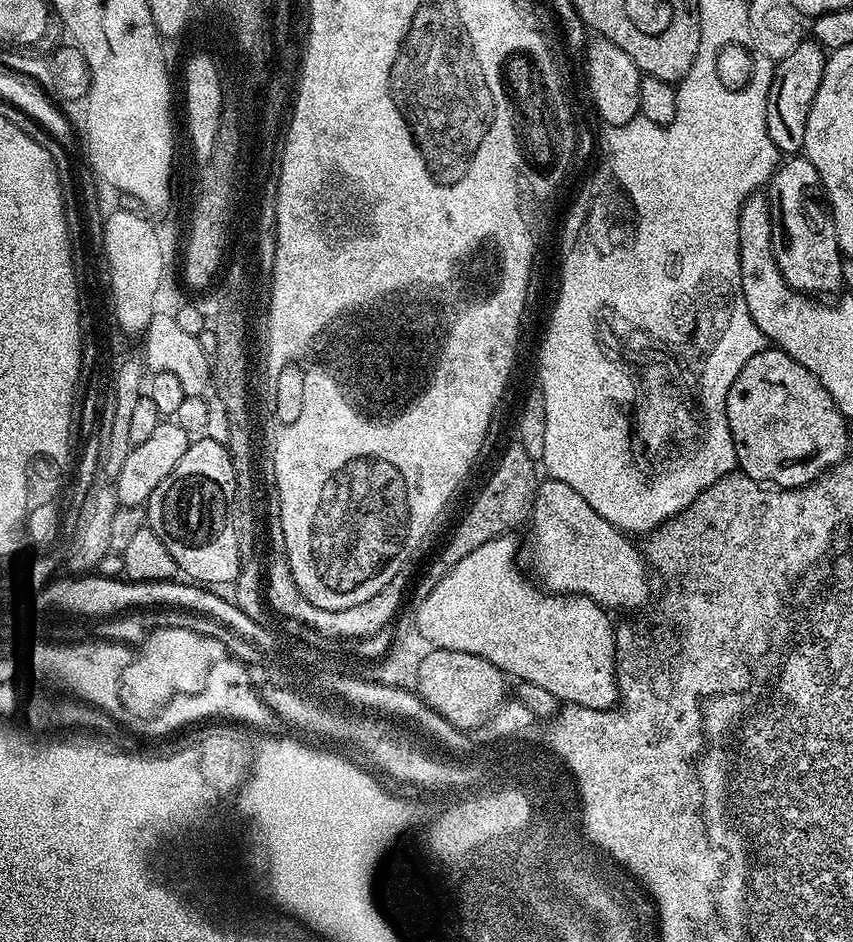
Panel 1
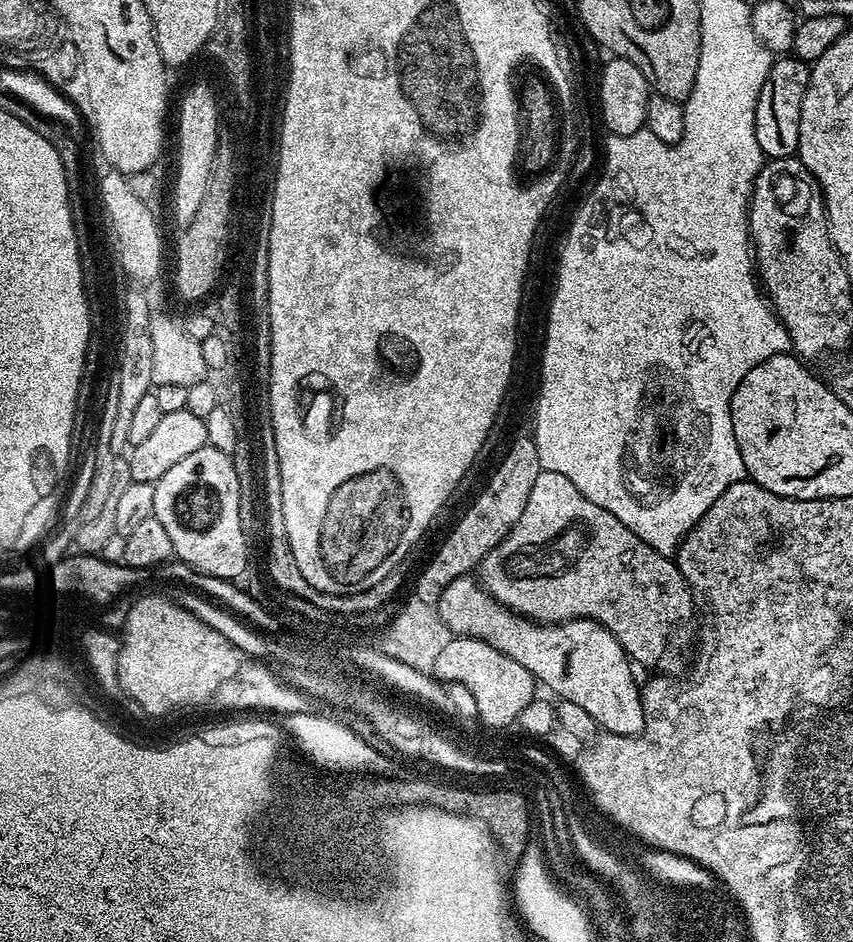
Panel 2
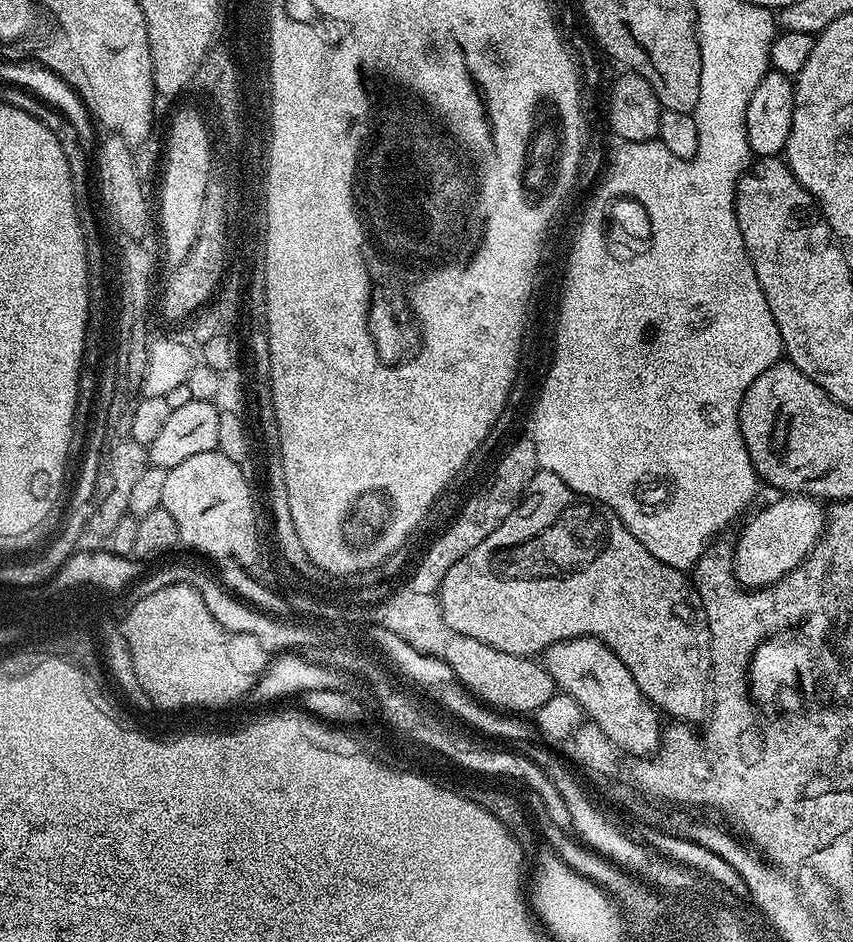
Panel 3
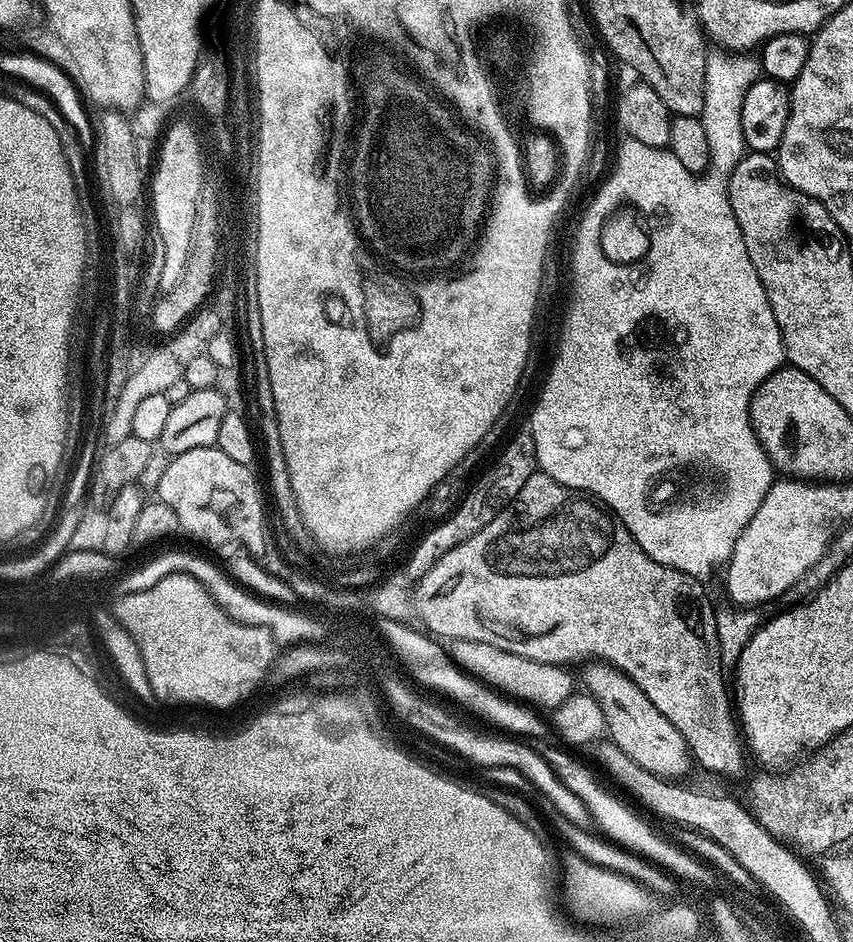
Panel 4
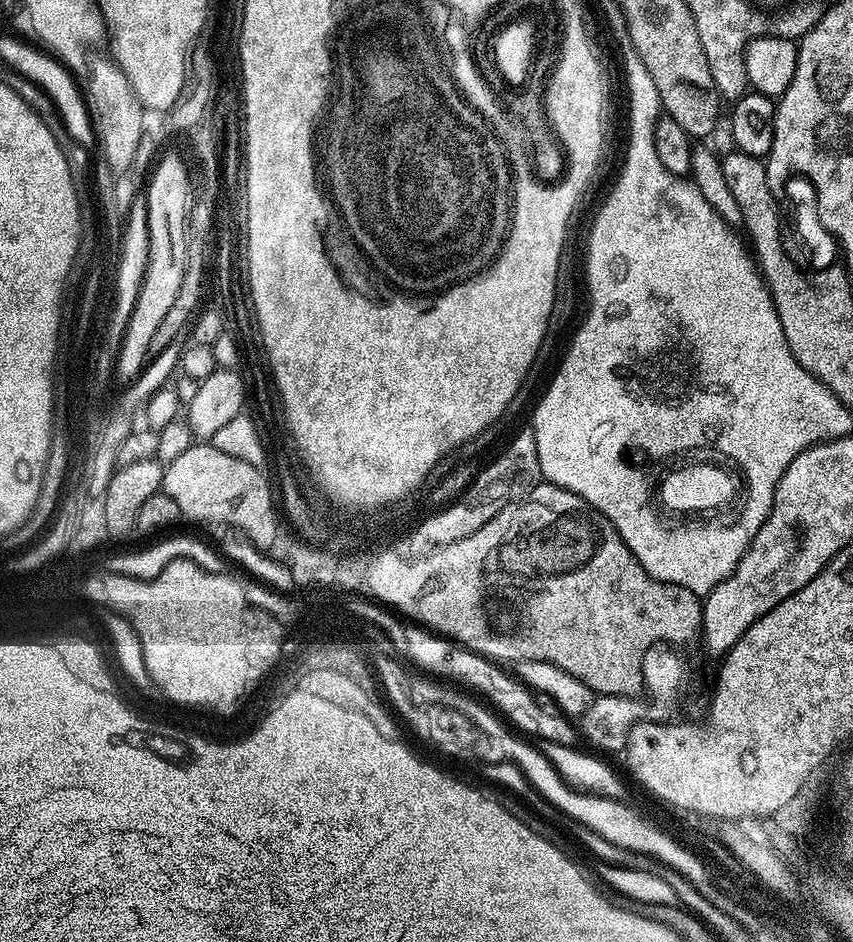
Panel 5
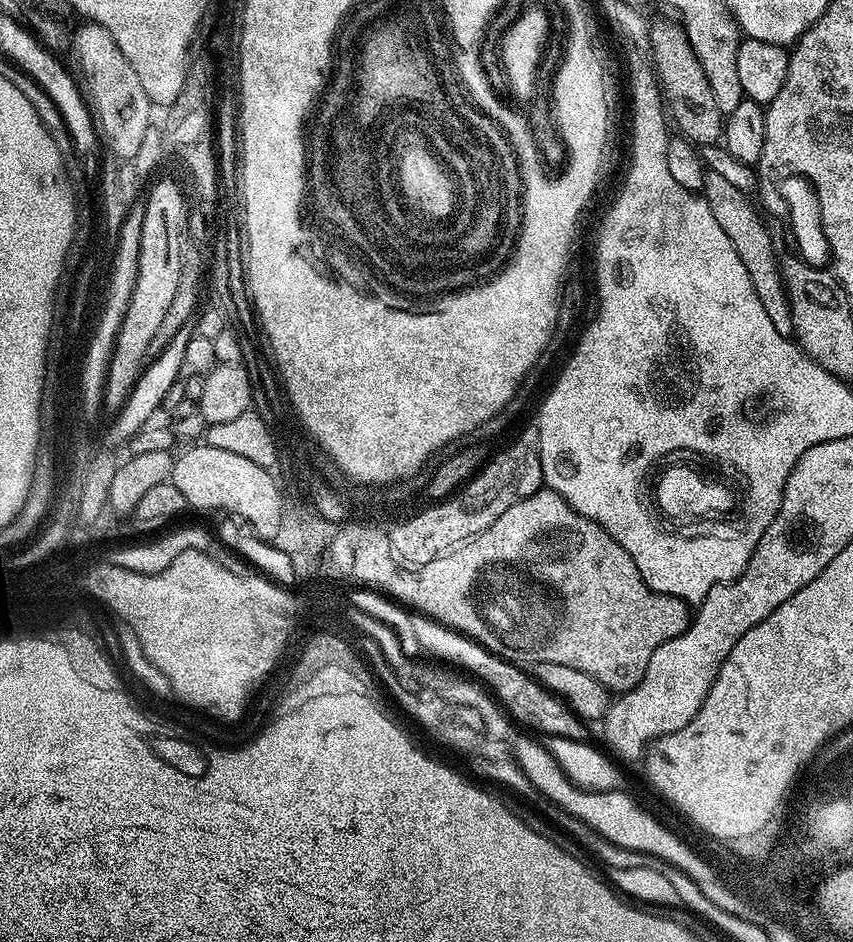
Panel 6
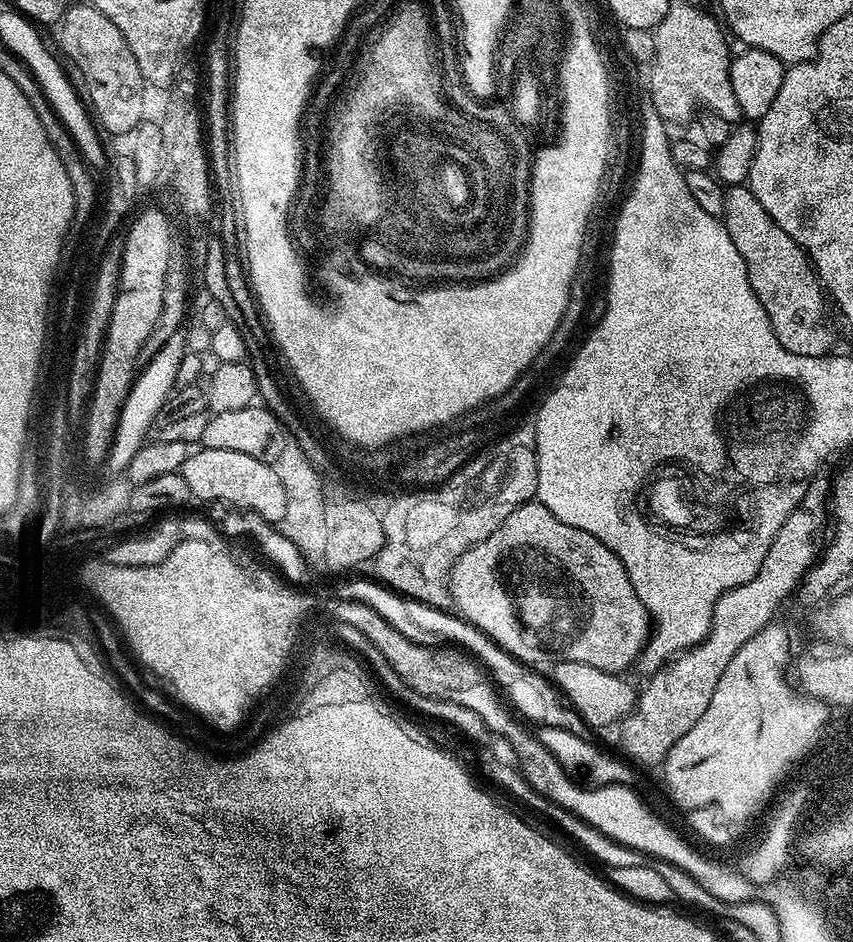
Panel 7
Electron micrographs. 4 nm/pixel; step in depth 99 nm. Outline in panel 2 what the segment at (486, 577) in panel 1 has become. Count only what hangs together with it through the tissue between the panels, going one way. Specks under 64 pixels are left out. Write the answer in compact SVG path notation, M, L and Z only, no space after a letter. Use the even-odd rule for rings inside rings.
M471 575L458 578L446 586L446 590L440 595L438 605L440 621L449 628L452 634L457 636L473 636L474 638L494 646L494 650L502 650L514 662L526 666L530 674L541 685L544 684L553 692L553 697L561 700L569 700L575 705L582 706L587 714L593 716L597 725L604 732L613 732L623 736L637 736L644 728L644 711L640 701L641 685L636 684L636 676L632 673L633 661L627 652L602 626L593 620L566 620L562 624L538 624L529 620L527 616L520 616L511 608L505 608L496 600L493 600L483 587Z

